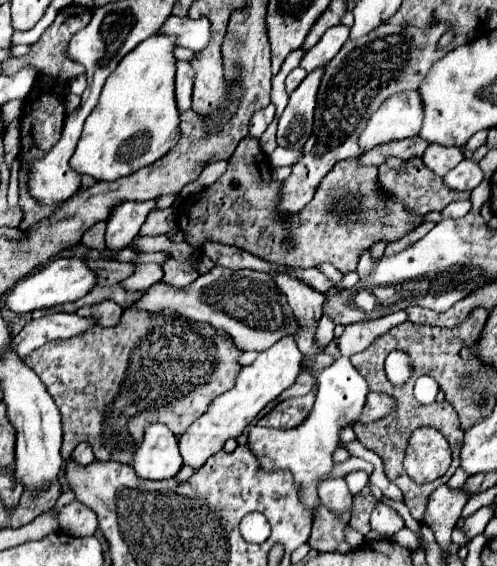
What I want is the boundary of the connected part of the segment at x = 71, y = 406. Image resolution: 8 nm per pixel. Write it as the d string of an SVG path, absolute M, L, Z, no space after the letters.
M126 309L120 317L120 323L116 327L92 327L76 337L70 337L70 339L56 339L56 341L50 341L46 345L42 345L40 349L32 351L28 357L26 357L26 363L28 367L32 367L36 371L36 375L42 379L42 383L46 385L48 393L54 397L58 409L60 409L60 415L62 415L62 431L64 431L64 441L62 441L62 457L68 459L70 453L74 451L74 447L82 441L88 441L94 449L94 457L98 461L118 461L118 463L126 463L126 465L132 465L132 459L134 459L134 453L136 453L136 447L140 447L142 439L144 439L144 431L148 425L152 423L164 423L170 427L172 433L176 435L182 435L206 409L208 405L220 395L224 393L224 389L230 389L234 383L236 383L236 377L242 369L242 365L238 363L242 351L236 347L236 343L232 341L230 335L224 335L224 333L218 333L216 329L208 327L208 325L200 325L196 321L190 321L190 319L182 319L178 317L176 313L172 311L158 311L158 313L148 313L148 311L140 311L140 309Z

